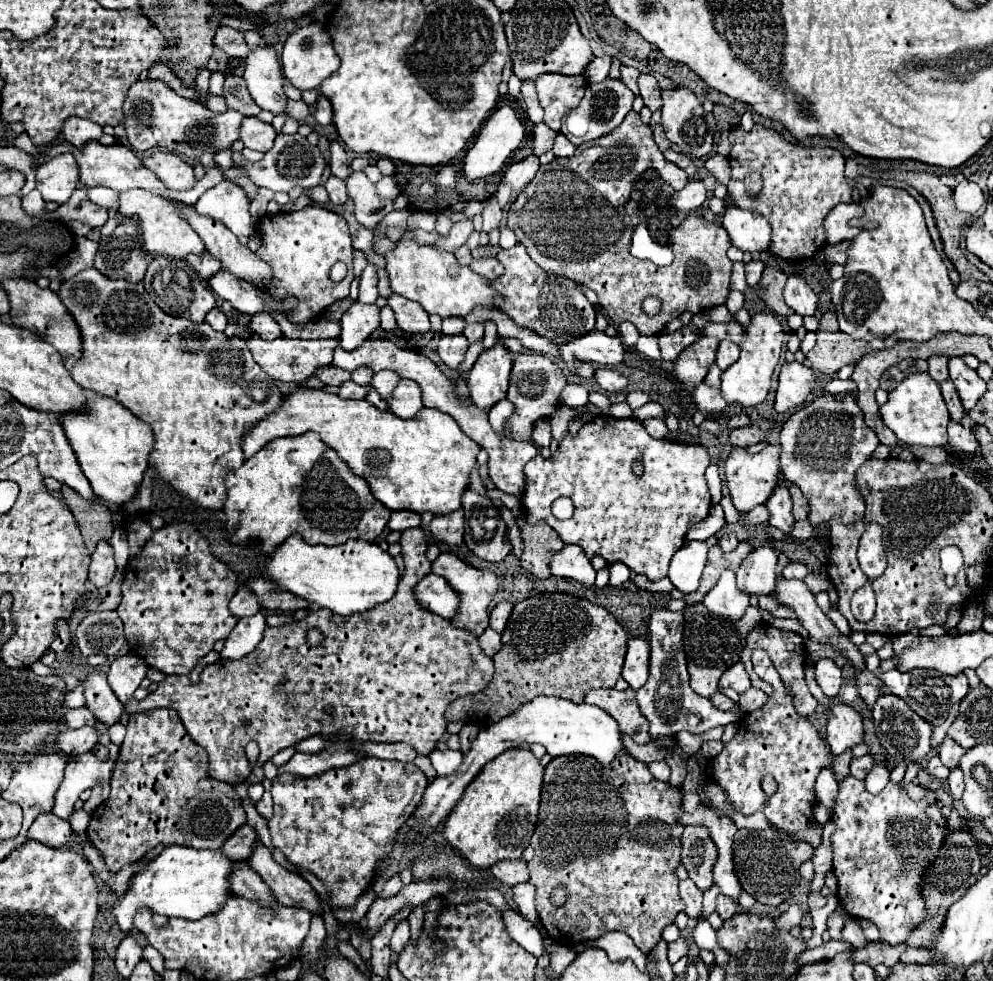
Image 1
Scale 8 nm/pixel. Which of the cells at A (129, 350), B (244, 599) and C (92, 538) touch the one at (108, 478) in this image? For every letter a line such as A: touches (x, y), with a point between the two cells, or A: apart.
A: touches (133, 415)
B: apart
C: touches (105, 502)

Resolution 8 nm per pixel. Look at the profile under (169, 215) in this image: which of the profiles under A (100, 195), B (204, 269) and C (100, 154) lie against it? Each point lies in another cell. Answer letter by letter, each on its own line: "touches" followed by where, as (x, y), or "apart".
A: touches (117, 201)
B: touches (194, 253)
C: touches (147, 191)

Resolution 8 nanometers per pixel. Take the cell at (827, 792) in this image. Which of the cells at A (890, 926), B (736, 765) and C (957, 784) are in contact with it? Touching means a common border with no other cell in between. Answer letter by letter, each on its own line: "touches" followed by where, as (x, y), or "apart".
A: touches (836, 796)
B: touches (816, 781)
C: apart

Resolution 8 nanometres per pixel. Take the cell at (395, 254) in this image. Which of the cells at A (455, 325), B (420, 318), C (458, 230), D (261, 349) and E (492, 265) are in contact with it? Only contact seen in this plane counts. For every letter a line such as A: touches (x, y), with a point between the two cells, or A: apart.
A: touches (453, 316)
B: touches (413, 301)
C: touches (442, 248)
D: apart
E: touches (478, 273)

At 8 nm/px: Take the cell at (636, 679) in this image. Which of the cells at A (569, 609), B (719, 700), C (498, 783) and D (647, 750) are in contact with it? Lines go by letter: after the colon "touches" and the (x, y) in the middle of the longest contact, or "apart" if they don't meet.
A: touches (624, 657)
B: apart
C: apart
D: apart

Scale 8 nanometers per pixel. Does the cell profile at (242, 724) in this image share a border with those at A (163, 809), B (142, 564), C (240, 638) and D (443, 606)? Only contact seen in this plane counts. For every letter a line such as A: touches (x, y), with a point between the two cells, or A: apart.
A: touches (189, 737)
B: touches (177, 674)
C: touches (250, 651)
D: touches (422, 605)

